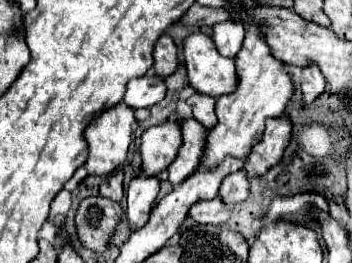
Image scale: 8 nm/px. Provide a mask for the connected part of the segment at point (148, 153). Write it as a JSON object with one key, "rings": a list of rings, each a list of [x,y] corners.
{"rings":[[[168,119],[142,133],[142,173],[160,175],[176,157],[182,145],[182,121]]]}

